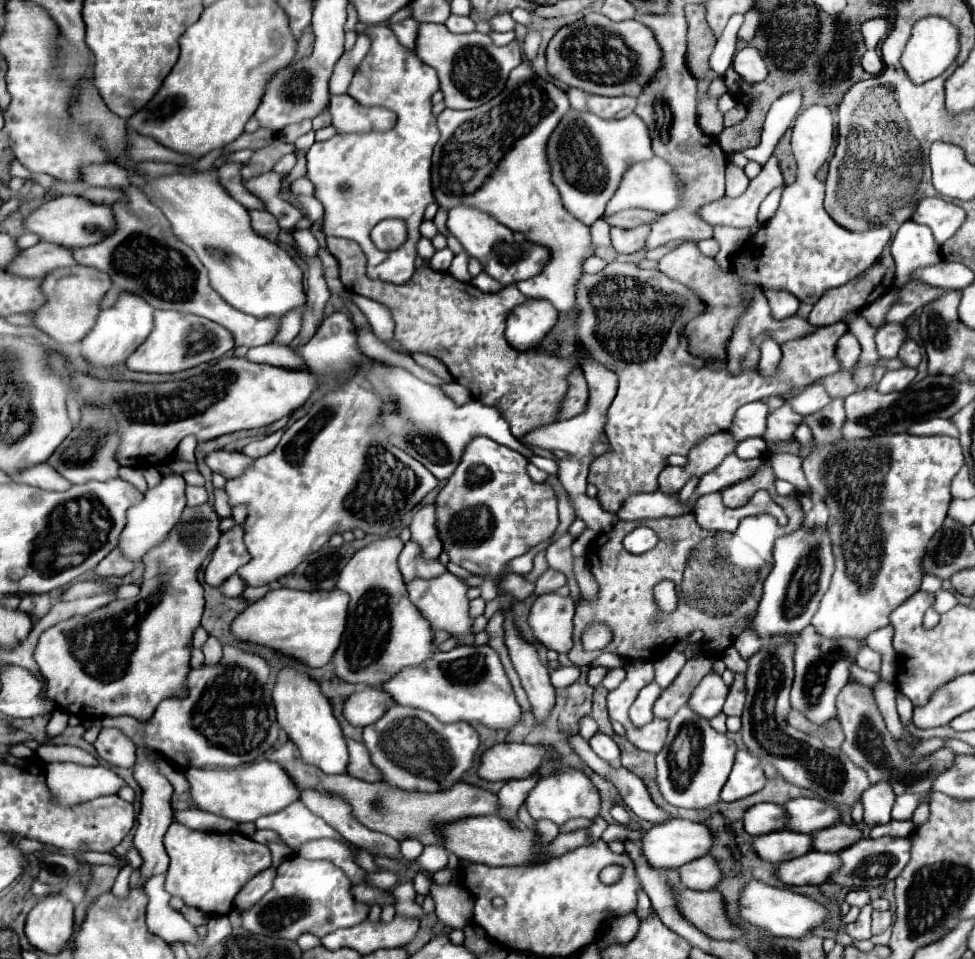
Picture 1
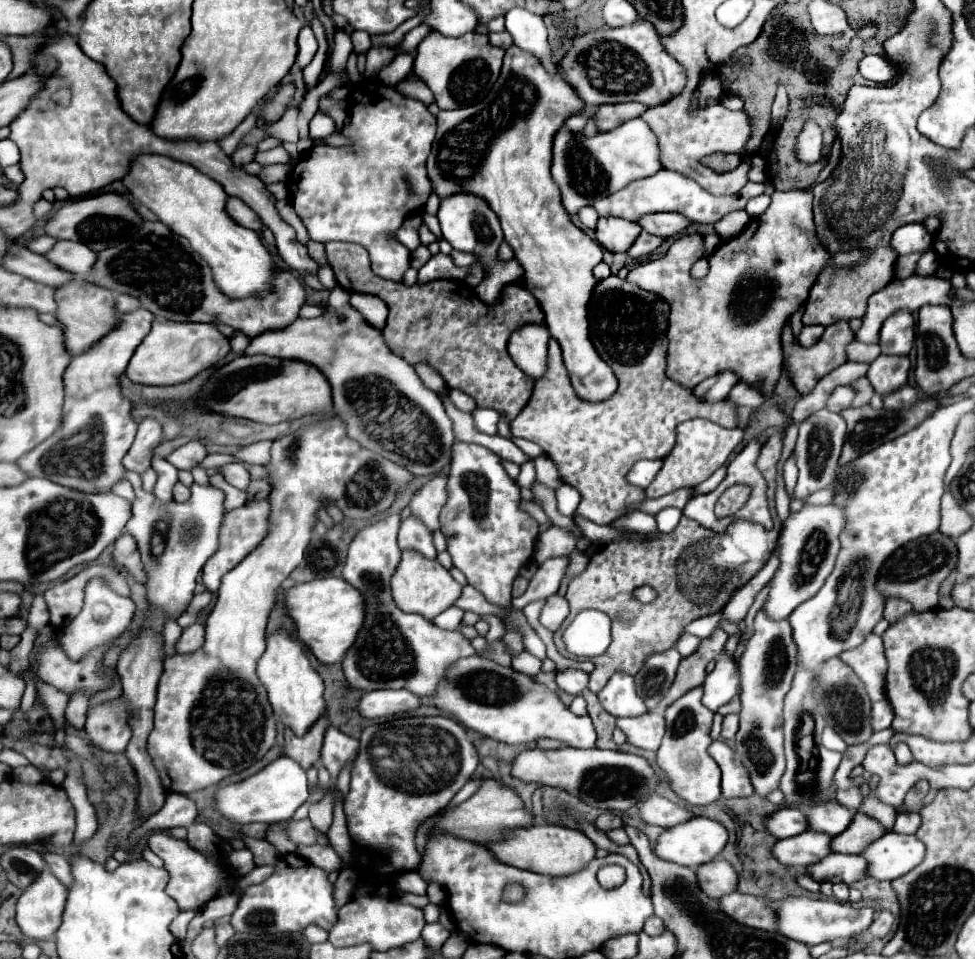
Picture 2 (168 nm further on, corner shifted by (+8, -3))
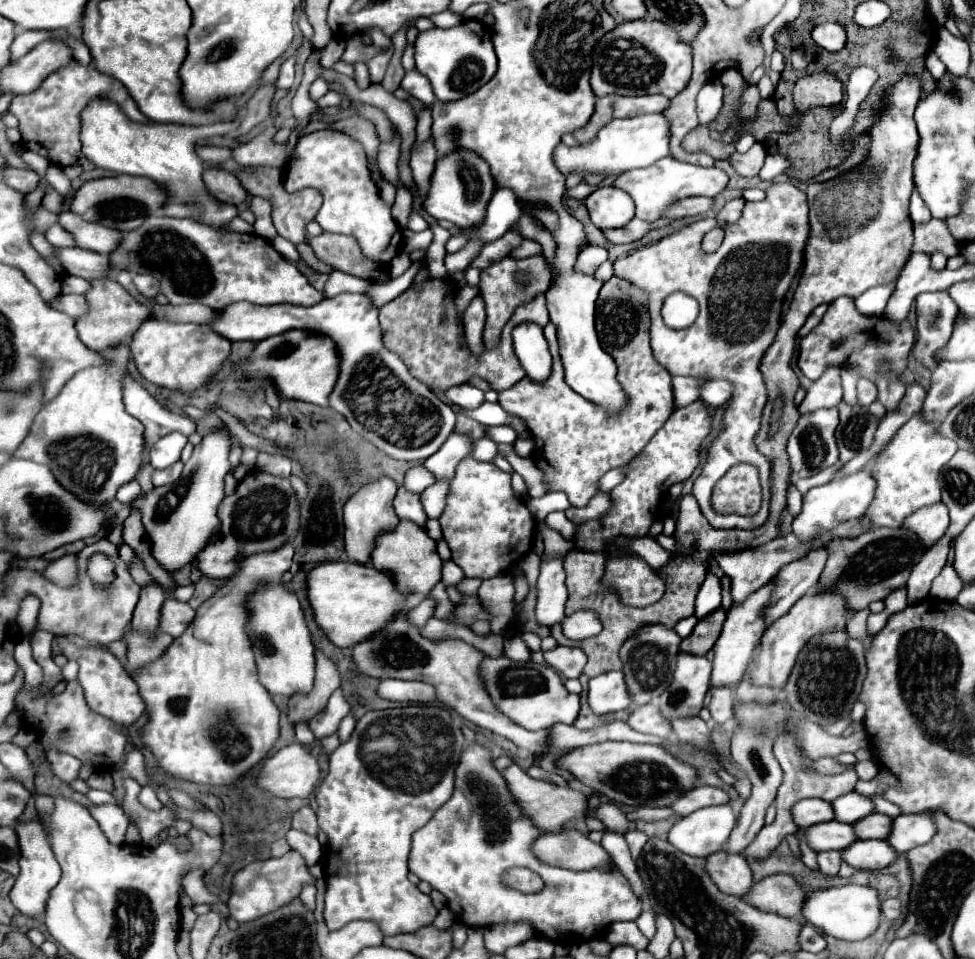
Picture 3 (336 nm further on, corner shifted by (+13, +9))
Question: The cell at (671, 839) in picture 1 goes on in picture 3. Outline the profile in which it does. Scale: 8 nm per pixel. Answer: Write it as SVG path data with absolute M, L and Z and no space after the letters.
M731 805L705 807L689 817L681 817L669 831L669 843L693 857L709 857L725 847L737 817Z

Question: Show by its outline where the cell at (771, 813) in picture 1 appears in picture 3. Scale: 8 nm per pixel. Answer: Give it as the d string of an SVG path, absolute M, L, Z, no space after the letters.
M803 799L793 805L793 819L797 827L809 827L821 821L833 821L835 813L831 803L823 799Z

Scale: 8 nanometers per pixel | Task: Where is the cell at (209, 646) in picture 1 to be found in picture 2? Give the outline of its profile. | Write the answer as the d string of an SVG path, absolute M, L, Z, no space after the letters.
M196 623L182 631L180 641L176 643L176 651L178 653L194 653L194 651L202 649L202 641L204 641L204 627L200 623Z

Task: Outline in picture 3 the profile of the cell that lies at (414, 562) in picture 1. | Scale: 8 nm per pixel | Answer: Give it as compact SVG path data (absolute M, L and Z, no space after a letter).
M401 485L399 491L397 491L397 497L395 497L395 501L393 501L393 507L395 507L399 519L411 519L411 521L415 521L415 523L421 525L421 527L423 527L425 521L427 521L427 515L425 515L425 511L423 511L423 507L421 507L419 495L417 495L417 493L409 493L403 485Z

